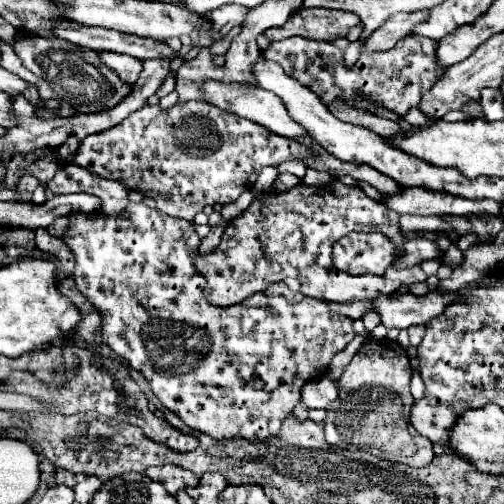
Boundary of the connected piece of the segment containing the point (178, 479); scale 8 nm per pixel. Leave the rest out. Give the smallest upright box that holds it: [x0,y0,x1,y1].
[145,465,199,495]

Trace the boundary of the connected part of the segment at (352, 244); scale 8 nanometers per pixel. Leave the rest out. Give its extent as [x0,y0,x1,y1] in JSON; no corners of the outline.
[333,233,395,275]

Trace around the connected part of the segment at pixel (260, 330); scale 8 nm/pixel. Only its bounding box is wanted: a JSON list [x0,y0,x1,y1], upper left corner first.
[65,203,355,441]

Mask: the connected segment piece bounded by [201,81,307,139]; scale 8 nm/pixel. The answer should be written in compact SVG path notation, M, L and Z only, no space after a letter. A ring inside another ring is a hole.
M205 83L205 87L201 87L205 91L205 101L207 103L213 103L225 111L231 111L235 115L241 115L249 121L255 121L255 123L261 123L263 127L267 127L269 131L273 131L275 135L283 135L287 139L297 139L297 137L305 137L307 131L291 119L289 111L285 109L285 103L273 95L271 91L265 91L261 87L237 87L237 83ZM277 131L283 131L283 133L277 133Z

